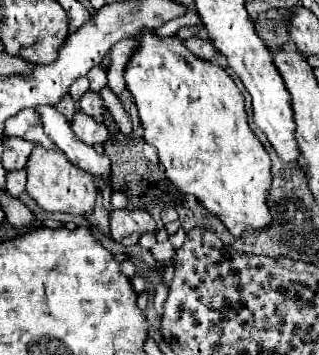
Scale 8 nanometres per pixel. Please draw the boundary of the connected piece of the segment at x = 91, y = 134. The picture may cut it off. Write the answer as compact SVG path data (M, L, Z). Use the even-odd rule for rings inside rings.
M83 111L75 113L75 117L71 121L71 129L87 145L95 145L95 143L103 145L111 137L111 131L109 131L109 127L105 123L95 121L93 117L85 115Z

